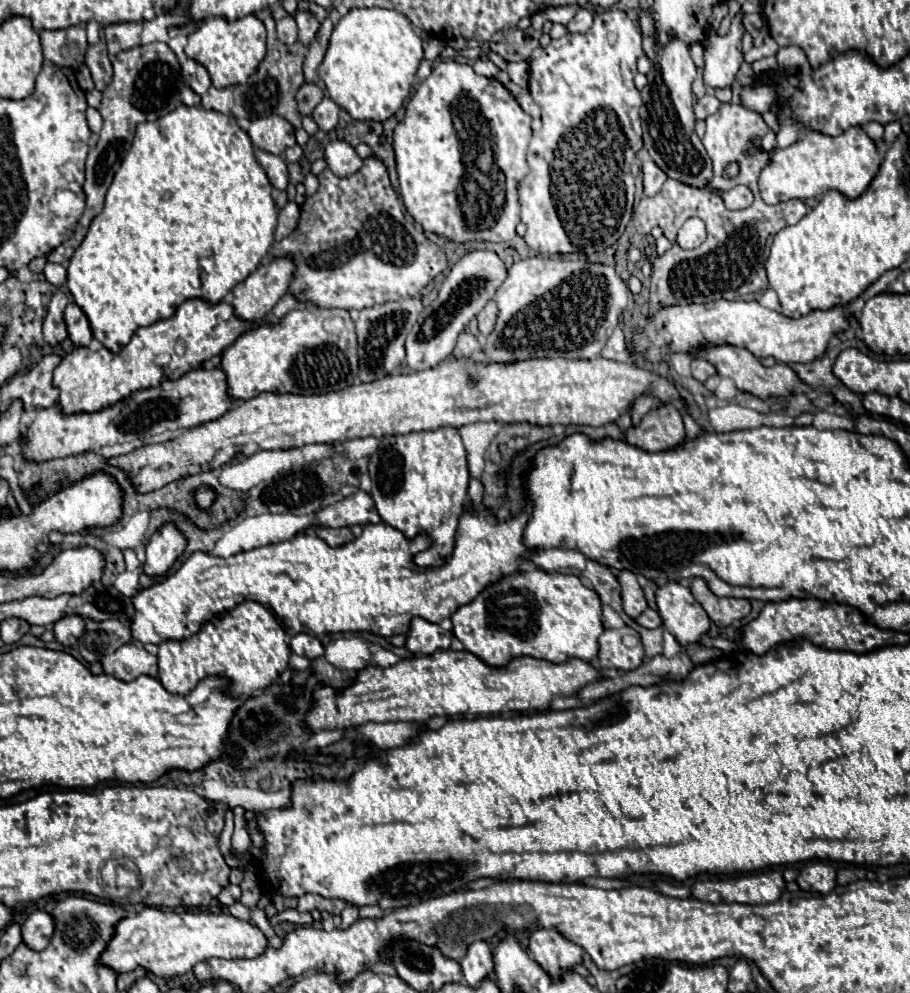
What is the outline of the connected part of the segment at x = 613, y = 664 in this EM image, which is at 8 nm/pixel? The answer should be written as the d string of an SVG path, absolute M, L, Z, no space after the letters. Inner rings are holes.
M628 626L620 630L604 630L598 638L598 644L598 664L606 670L634 670L642 664L644 648L640 636L636 630L630 630ZM624 634L634 634L634 648L628 648L622 642Z

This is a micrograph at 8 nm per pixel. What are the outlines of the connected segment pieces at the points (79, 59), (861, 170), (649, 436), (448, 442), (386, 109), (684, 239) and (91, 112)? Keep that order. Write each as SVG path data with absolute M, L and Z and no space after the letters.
M82 24L62 28L62 30L42 30L40 32L44 58L56 66L78 68L84 62L86 52L86 30Z
M848 128L840 136L824 136L820 132L808 132L800 142L790 148L770 152L772 160L760 174L760 192L766 204L778 204L792 198L816 198L828 190L840 192L844 198L854 200L866 192L870 182L880 170L882 158L870 140L870 136L860 128Z
M672 404L652 408L640 422L640 426L626 430L626 442L646 452L672 450L682 446L684 440L686 432L682 424L682 414Z
M444 426L438 430L430 430L430 432L384 436L380 442L382 442L382 446L370 456L370 478L372 478L372 492L370 494L376 502L378 514L386 524L402 530L406 536L414 536L416 532L426 532L434 540L434 546L426 552L420 552L414 558L414 562L418 566L438 566L454 550L458 516L462 514L464 504L468 500L468 480L470 480L468 460L466 460L468 454L462 444L460 432L458 432L458 428Z
M354 8L334 26L318 74L330 98L354 120L386 122L410 94L422 56L420 36L398 10Z
M699 218L686 221L678 231L677 241L683 249L694 249L706 239L705 224Z
M89 106L86 111L86 119L90 130L98 134L103 127L103 118L98 110Z

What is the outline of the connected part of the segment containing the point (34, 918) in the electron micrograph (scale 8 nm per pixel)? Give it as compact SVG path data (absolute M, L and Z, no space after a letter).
M38 910L30 914L22 924L22 942L34 952L42 952L52 936L52 930L54 930L54 920L50 920L50 914Z

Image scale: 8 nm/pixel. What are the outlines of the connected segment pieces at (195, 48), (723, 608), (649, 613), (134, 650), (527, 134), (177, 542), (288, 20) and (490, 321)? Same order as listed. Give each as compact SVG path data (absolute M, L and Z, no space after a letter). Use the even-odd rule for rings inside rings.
M254 14L234 22L210 18L206 20L206 24L200 24L192 34L188 34L188 44L184 52L188 58L196 60L208 70L216 88L244 84L248 76L256 72L260 60L266 54L266 28Z
M694 578L690 590L716 626L732 626L750 614L750 602L746 598L718 598L702 578Z
M646 608L646 610L636 618L636 622L638 622L640 626L644 626L644 628L658 628L658 626L662 626L660 614L658 614L656 610L652 610L652 608Z
M124 644L116 652L102 658L102 668L106 674L116 674L118 680L130 682L138 676L158 676L156 656L146 652L140 644Z
M454 60L440 62L432 74L418 86L414 96L410 98L410 104L406 106L406 116L404 120L394 128L394 152L396 152L396 168L398 168L398 180L400 180L400 194L404 200L406 210L410 216L424 228L424 232L432 232L440 238L446 238L450 242L462 244L462 242L510 242L516 236L516 226L520 222L520 200L518 200L518 182L524 180L528 174L528 162L526 162L526 148L532 138L532 128L530 128L532 118L520 108L516 98L494 78L484 78L478 76L472 66L460 64ZM488 154L488 166L480 164L480 156Z
M174 522L162 524L152 536L146 546L146 562L144 572L150 576L166 574L168 568L176 562L176 558L184 552L188 538L176 528Z
M286 16L282 20L276 22L276 32L278 32L278 38L284 42L284 44L294 44L296 42L296 22L292 16Z
M490 300L490 304L486 304L486 308L478 314L478 328L480 328L480 334L482 336L488 336L492 332L494 322L496 322L496 316L498 316L496 302Z

